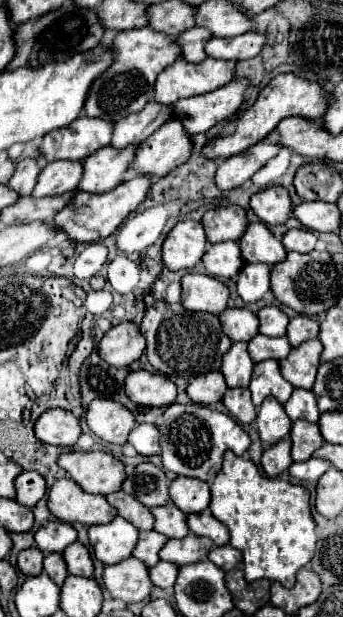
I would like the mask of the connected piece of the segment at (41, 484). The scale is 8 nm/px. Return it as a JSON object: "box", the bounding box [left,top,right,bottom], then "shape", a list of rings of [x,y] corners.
{"box":[16,472,46,508],"shape":[[[22,472],[16,478],[16,500],[22,506],[34,508],[38,504],[38,500],[42,500],[42,496],[46,494],[46,482],[38,472]]]}

